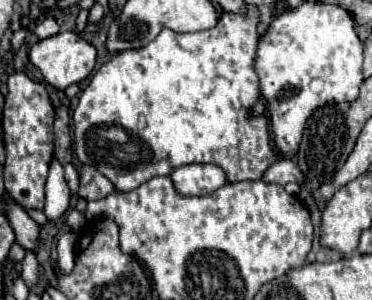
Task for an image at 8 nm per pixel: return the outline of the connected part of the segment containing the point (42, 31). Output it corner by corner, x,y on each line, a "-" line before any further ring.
47,17
43,23
39,23
39,25
35,27
35,35
37,35
39,39
47,39
47,37
57,35
57,33
59,33
59,25
57,25
57,21
55,21
53,17

